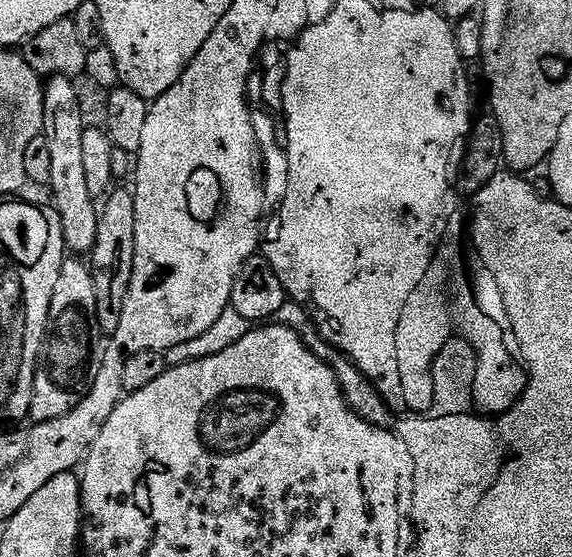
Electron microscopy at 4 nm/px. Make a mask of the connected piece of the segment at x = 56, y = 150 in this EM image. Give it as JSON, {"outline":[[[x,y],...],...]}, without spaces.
{"outline":[[[66,75],[46,80],[43,89],[43,133],[49,141],[50,176],[49,194],[58,199],[63,245],[68,252],[79,257],[92,254],[97,241],[100,208],[97,199],[90,195],[85,181],[84,155],[81,153],[85,130],[84,109],[80,103],[80,88]]]}

